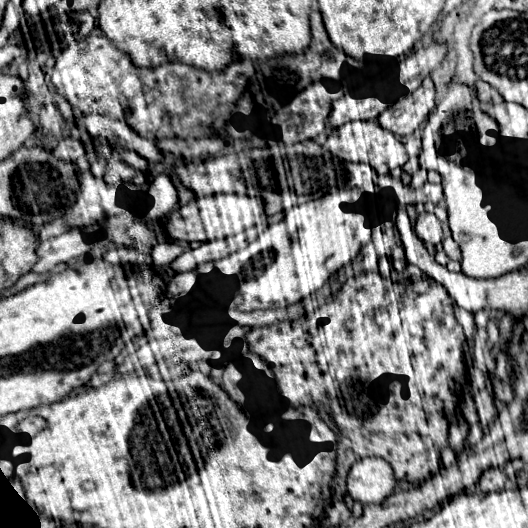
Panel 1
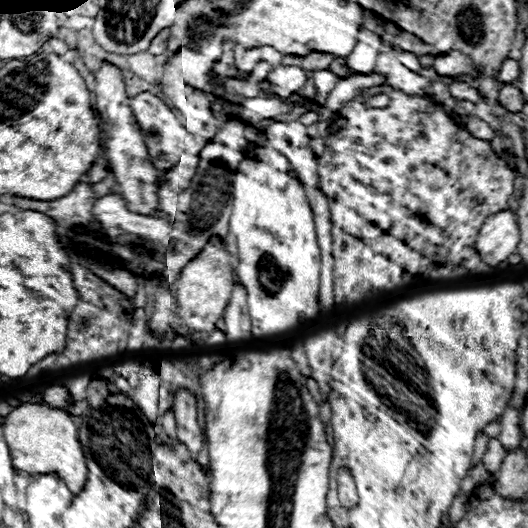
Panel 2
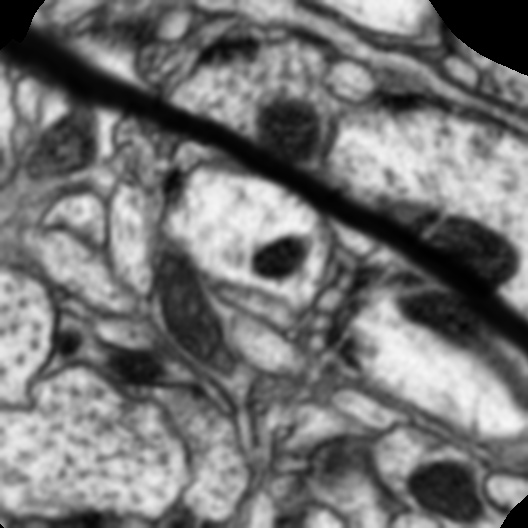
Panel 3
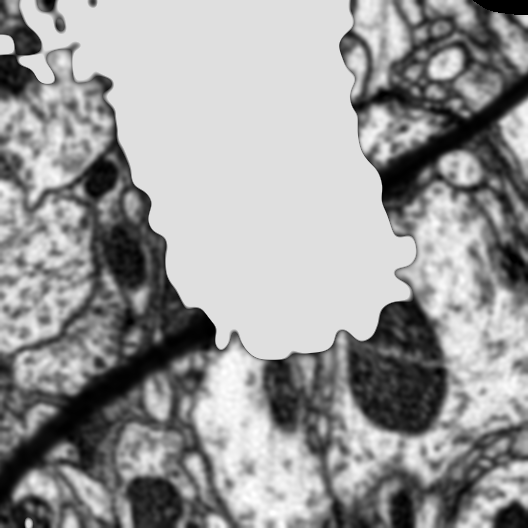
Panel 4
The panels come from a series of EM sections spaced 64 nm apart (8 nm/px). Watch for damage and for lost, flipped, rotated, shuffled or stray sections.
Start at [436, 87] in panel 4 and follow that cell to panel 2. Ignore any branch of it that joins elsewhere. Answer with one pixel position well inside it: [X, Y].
[459, 90]

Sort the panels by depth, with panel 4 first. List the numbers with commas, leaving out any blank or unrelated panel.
4, 3, 1, 2

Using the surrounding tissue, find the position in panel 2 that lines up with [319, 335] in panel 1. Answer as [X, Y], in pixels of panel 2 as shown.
[353, 235]

